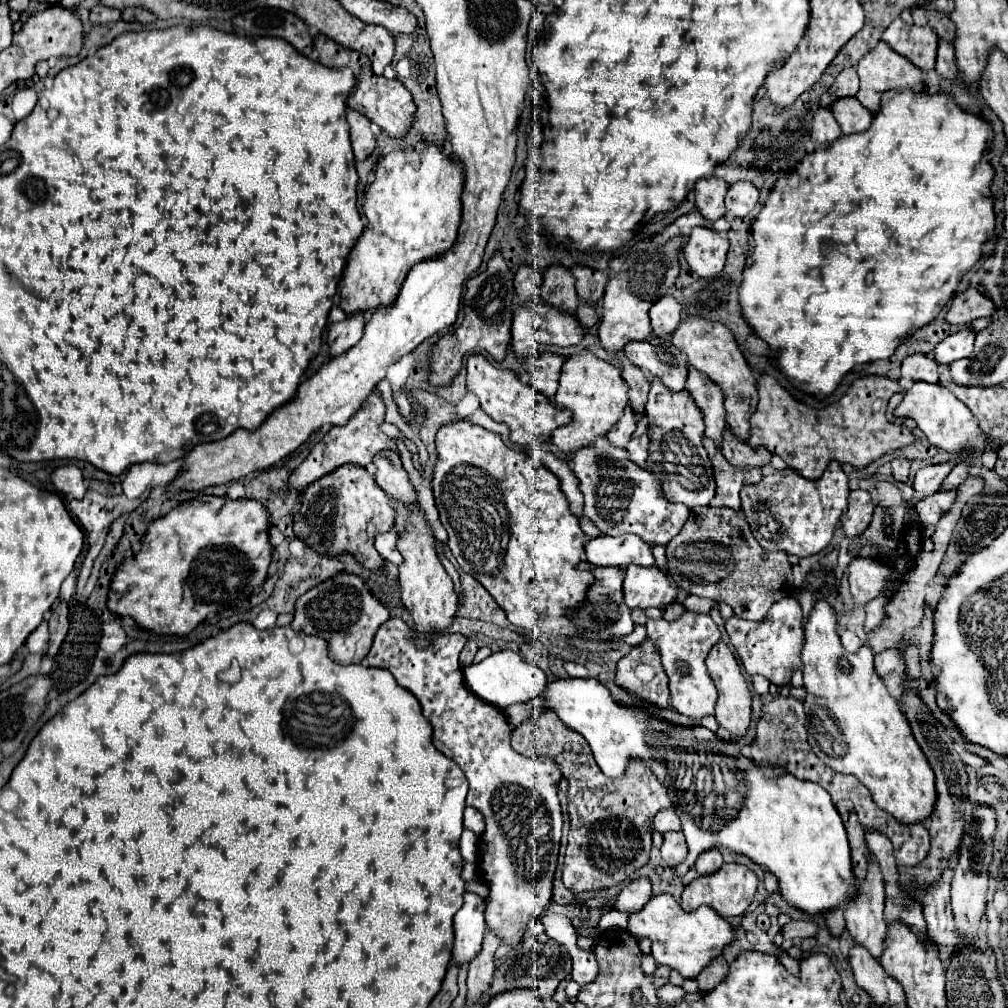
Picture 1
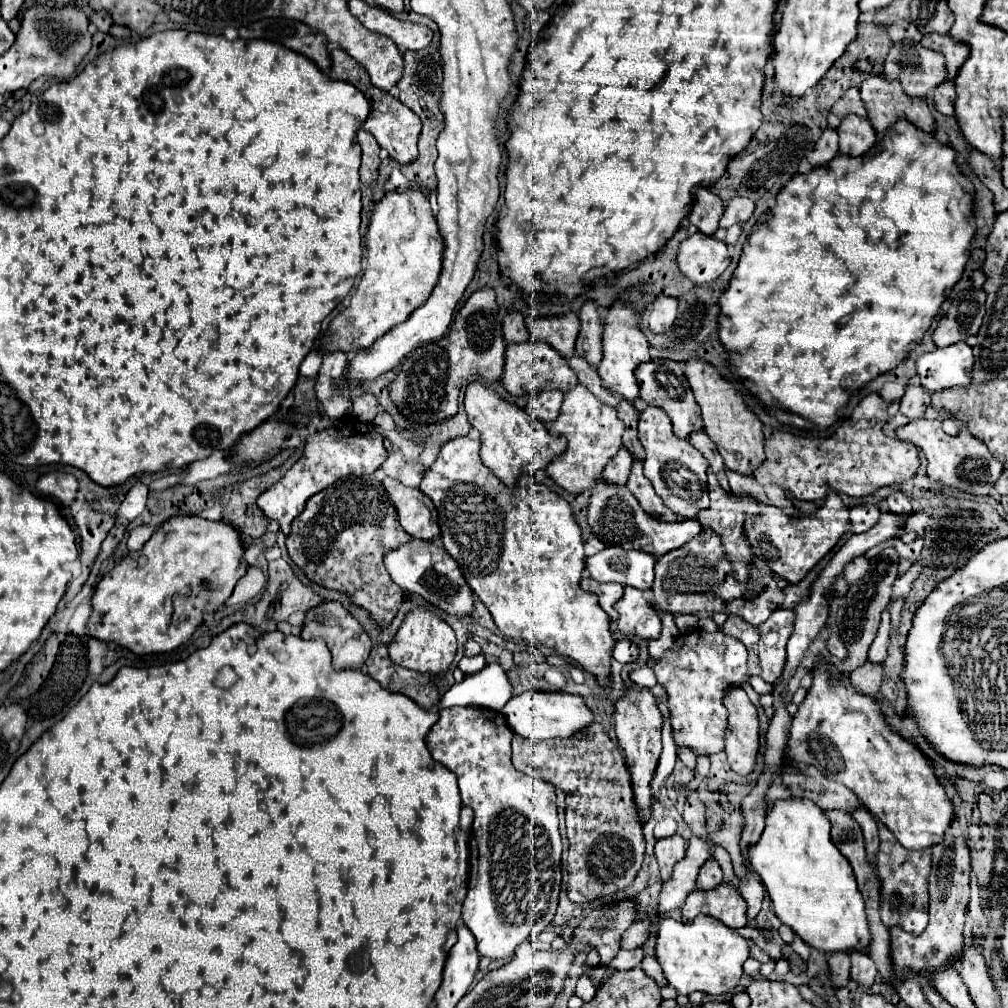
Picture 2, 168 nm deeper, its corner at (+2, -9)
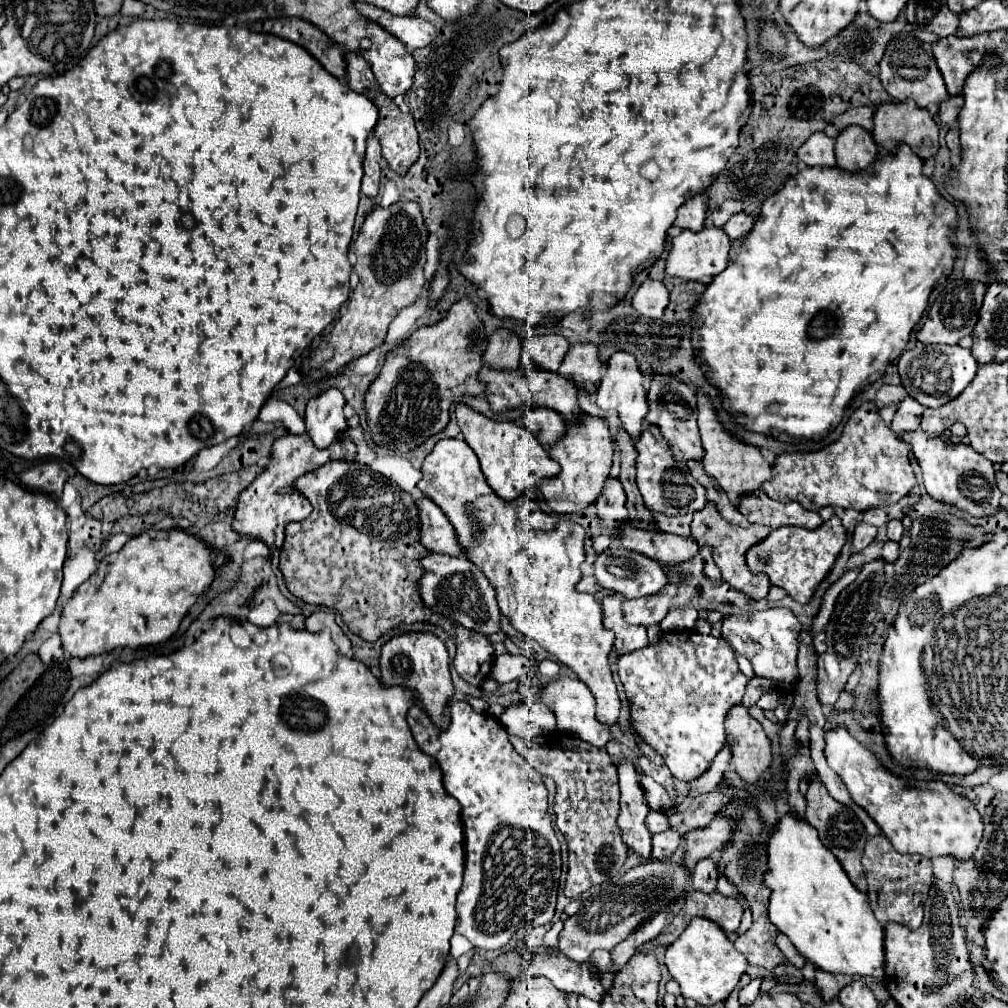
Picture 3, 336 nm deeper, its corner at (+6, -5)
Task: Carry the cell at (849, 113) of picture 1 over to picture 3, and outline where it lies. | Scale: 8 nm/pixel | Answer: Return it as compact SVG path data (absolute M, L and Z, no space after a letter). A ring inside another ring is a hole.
M847 126L841 130L841 134L835 138L835 156L837 166L857 172L867 168L877 158L877 144L865 128L859 126Z

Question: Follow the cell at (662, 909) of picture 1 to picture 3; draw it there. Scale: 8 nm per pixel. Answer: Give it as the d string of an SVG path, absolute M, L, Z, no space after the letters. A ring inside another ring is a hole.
M693 918L681 936L667 946L665 966L673 980L679 982L683 998L693 998L697 1004L711 1006L731 994L741 974L747 970L747 960L741 952L735 950L733 942L727 938L721 926L717 926L717 922Z

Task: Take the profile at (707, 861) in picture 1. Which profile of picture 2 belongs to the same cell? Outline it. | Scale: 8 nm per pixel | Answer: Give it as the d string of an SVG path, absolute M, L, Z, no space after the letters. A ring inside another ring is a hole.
M711 858L709 862L705 862L705 866L699 870L699 878L697 878L697 890L713 890L721 884L723 880L723 872L719 868L719 864Z

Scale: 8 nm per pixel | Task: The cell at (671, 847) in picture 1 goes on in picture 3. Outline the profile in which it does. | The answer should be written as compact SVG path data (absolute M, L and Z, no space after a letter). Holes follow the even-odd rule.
M669 828L661 834L653 834L653 852L651 852L651 856L653 858L669 858L679 848L679 842L681 842L681 834L673 828Z

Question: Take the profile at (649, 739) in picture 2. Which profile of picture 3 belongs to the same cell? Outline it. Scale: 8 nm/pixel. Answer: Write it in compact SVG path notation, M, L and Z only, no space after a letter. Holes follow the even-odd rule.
M631 762L619 764L619 786L621 786L621 814L619 828L623 842L635 850L641 858L651 856L651 832L645 826L645 818L651 812L645 790L641 786L641 772Z

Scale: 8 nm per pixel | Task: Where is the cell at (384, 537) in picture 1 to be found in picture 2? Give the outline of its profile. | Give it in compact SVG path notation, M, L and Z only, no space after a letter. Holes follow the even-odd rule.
M415 538L409 544L387 552L385 566L387 566L387 572L393 582L397 582L405 590L419 594L425 602L447 612L449 616L455 616L461 620L461 618L469 618L473 614L473 610L475 610L473 590L465 582L465 576L461 574L457 562L449 556L449 552L441 544Z

